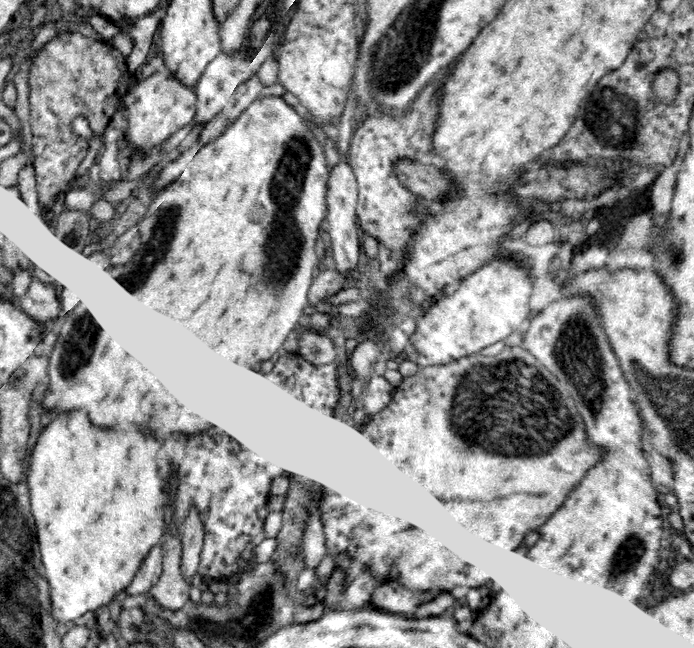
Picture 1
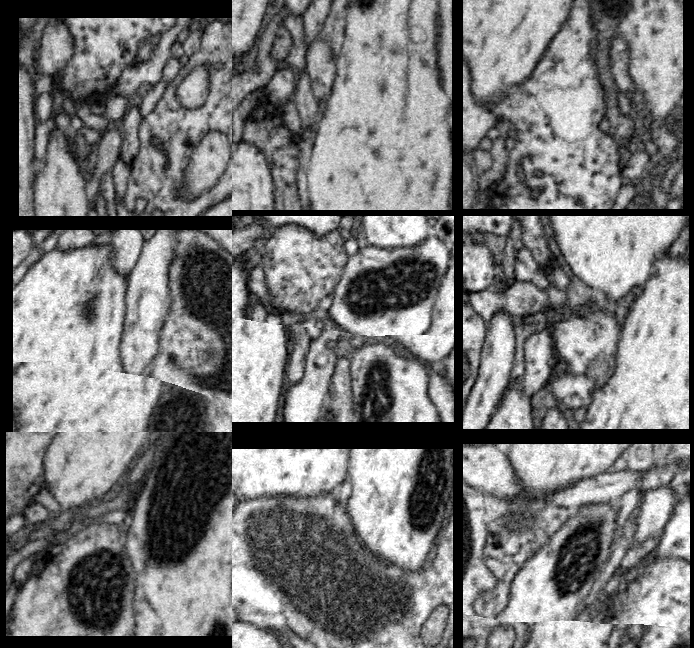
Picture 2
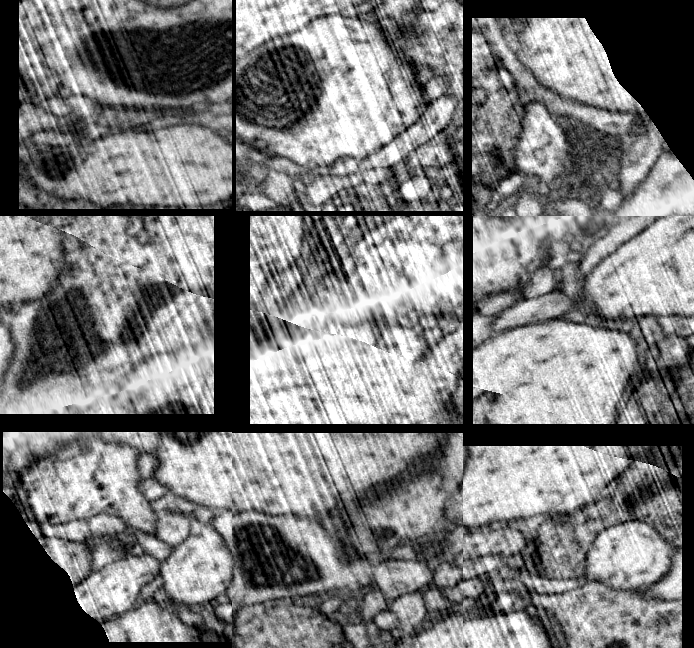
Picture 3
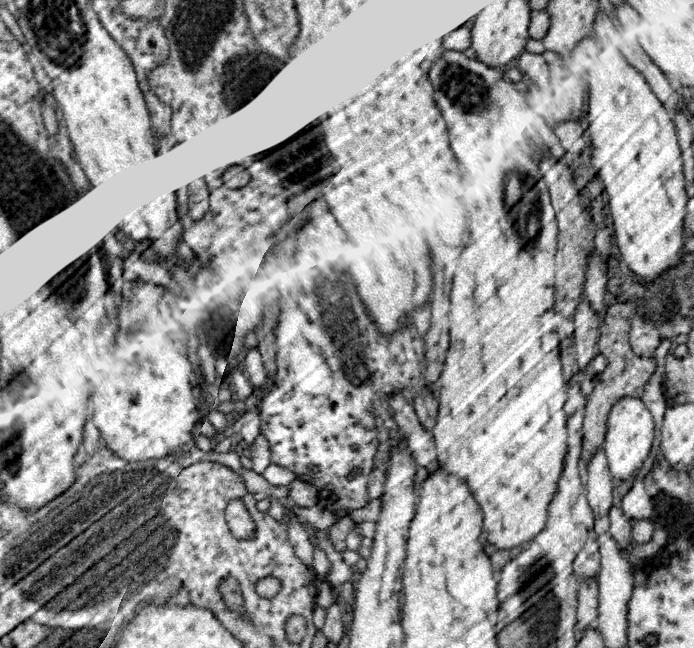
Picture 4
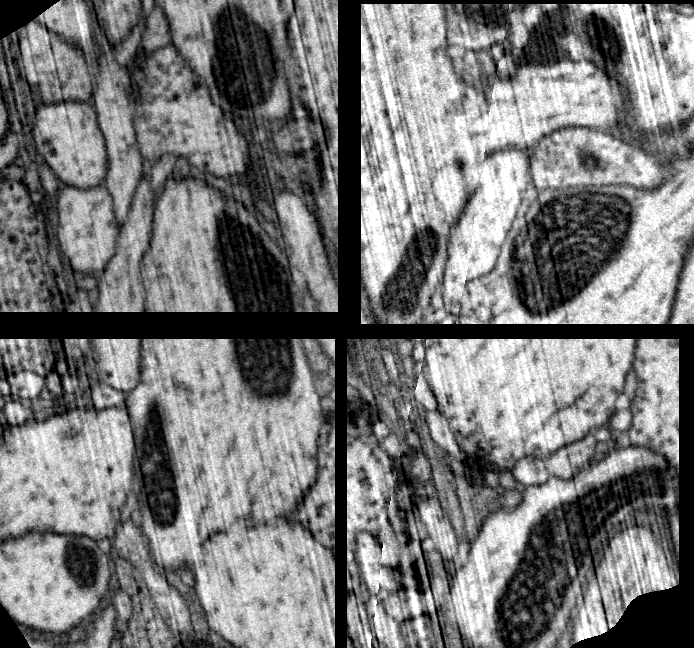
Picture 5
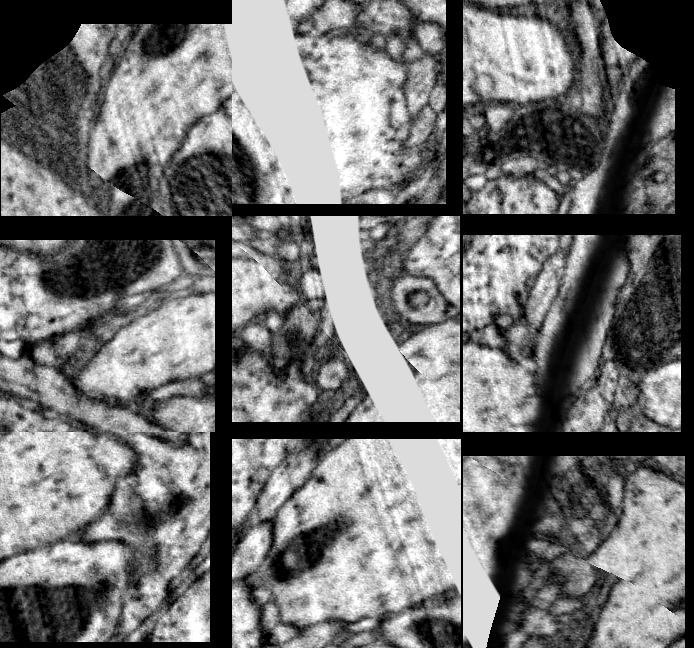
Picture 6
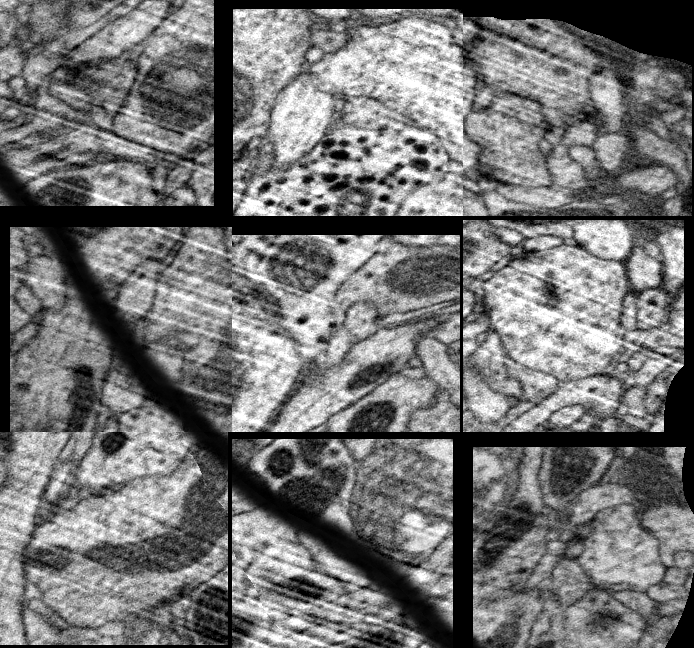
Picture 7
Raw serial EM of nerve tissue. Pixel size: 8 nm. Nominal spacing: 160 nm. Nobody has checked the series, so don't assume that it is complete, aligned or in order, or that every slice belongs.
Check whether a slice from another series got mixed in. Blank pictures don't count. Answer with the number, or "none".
7

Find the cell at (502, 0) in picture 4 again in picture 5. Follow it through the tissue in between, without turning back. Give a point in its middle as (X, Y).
(88, 229)

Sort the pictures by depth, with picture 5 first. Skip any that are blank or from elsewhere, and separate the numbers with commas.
5, 1, 6, 3, 2, 4

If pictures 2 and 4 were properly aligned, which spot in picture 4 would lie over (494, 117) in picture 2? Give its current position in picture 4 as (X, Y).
(401, 387)

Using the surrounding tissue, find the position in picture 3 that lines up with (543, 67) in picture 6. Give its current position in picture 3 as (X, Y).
(589, 169)

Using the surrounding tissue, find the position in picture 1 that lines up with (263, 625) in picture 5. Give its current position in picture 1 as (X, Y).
(63, 544)

